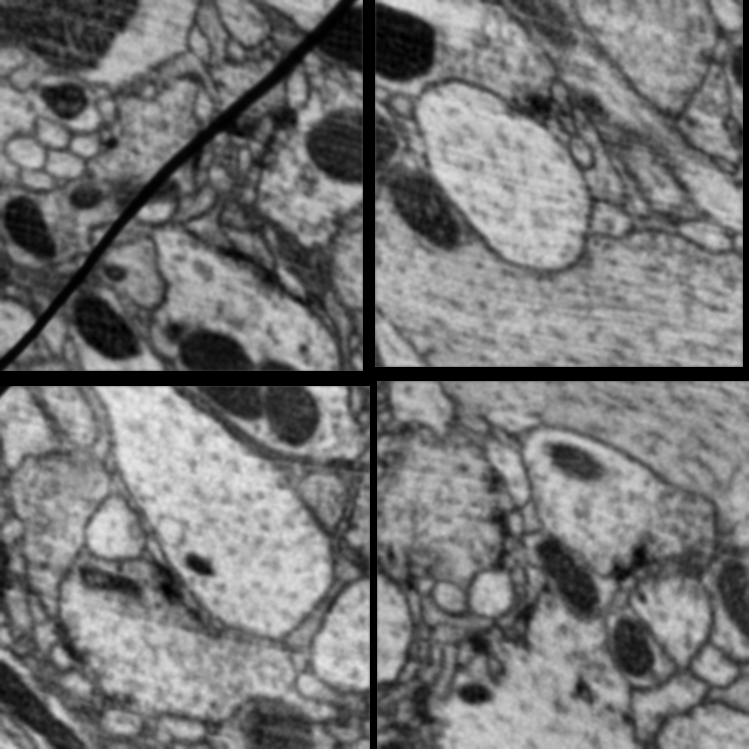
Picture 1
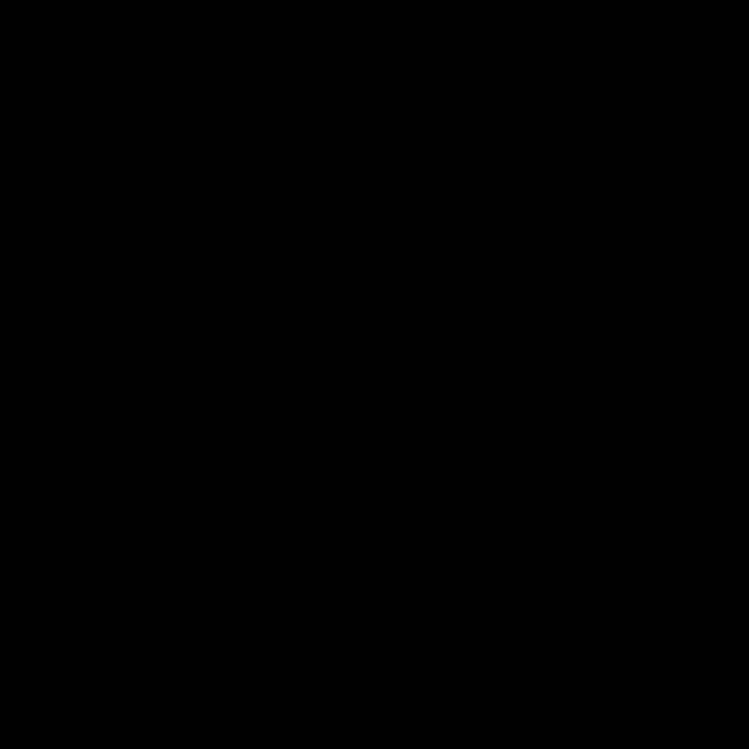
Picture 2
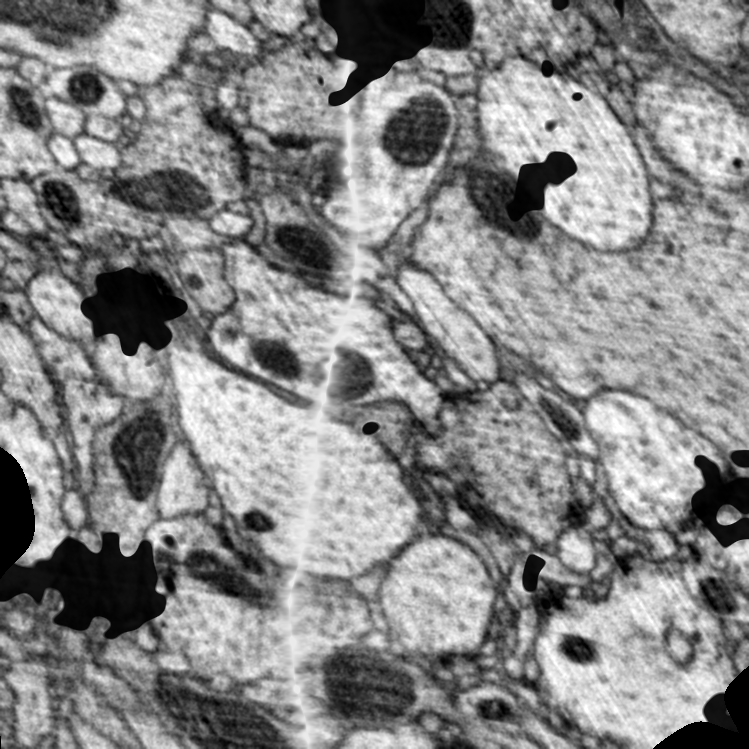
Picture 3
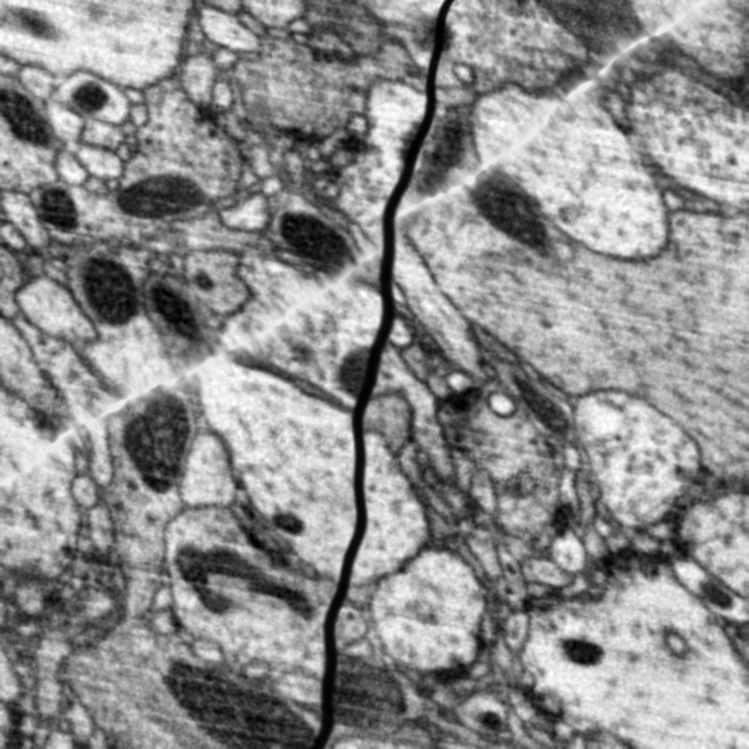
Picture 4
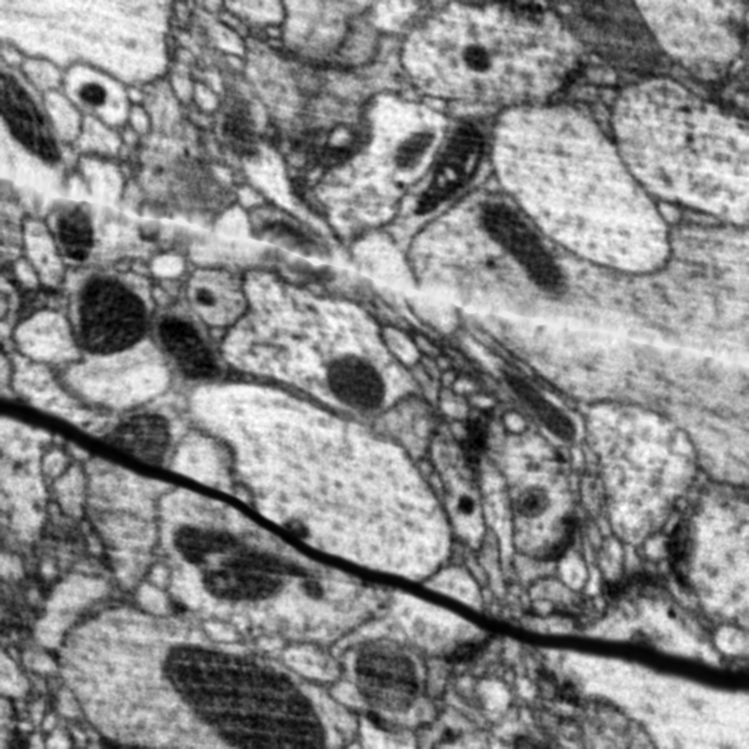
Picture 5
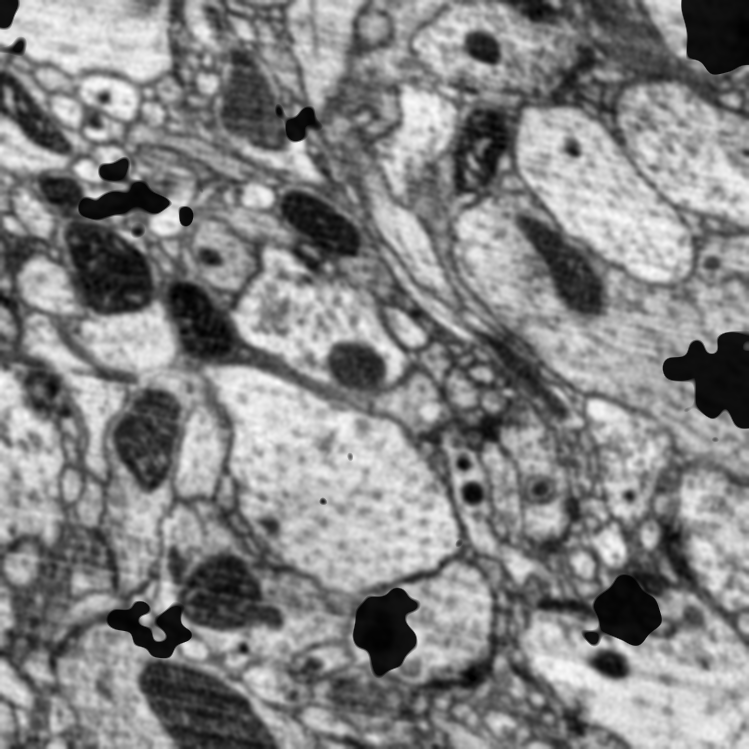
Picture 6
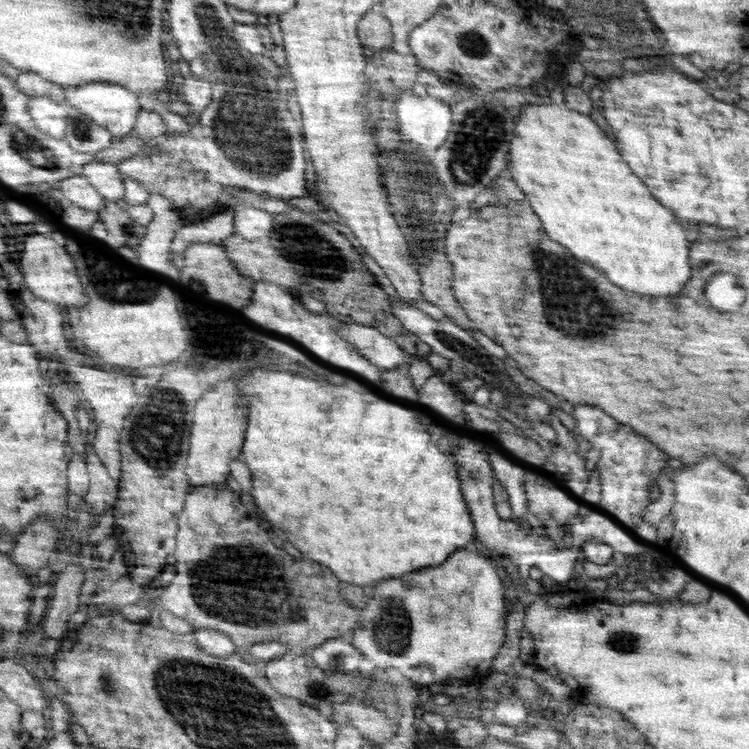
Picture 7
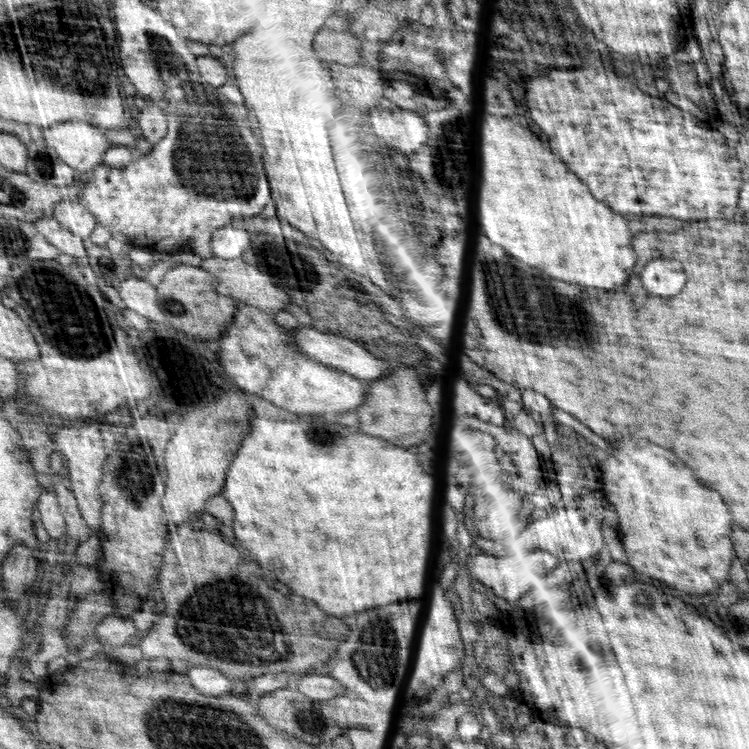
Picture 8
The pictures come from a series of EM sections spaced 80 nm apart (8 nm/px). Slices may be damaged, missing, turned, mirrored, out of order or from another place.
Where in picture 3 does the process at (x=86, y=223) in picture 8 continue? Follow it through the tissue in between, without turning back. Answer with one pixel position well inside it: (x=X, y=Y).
(x=100, y=154)

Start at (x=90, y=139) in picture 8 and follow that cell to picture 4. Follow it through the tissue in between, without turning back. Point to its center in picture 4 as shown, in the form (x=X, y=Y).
(x=84, y=91)

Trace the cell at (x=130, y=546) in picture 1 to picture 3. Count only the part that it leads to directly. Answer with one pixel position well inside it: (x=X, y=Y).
(x=183, y=489)

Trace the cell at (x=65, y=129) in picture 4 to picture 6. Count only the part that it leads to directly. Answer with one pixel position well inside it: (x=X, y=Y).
(x=72, y=112)

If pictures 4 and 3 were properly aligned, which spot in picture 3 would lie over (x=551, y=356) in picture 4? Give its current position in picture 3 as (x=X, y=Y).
(x=559, y=357)

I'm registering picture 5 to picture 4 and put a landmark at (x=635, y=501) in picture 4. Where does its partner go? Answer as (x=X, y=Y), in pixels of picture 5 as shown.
(x=639, y=515)

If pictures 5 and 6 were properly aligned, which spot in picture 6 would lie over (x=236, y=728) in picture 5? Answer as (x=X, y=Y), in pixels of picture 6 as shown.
(x=199, y=745)

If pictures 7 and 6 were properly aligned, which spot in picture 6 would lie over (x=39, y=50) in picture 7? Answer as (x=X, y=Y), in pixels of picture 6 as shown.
(x=55, y=45)

